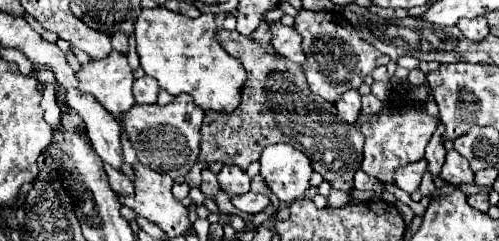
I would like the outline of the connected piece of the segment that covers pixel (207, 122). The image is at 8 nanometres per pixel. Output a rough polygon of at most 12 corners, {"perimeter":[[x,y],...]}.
{"perimeter":[[269,24],[219,30],[247,84],[205,114],[199,158],[247,170],[265,146],[307,154],[351,194],[363,134],[273,50]]}

